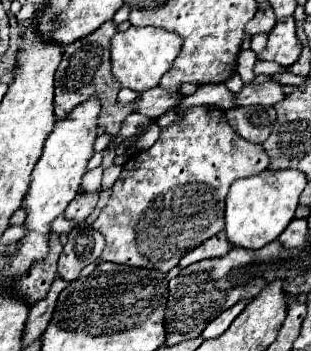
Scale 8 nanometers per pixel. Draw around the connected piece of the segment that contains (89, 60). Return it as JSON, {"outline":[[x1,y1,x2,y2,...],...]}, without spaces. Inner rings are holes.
{"outline":[[110,20,106,24,102,24,96,32,88,34,86,38,80,38,68,46,64,46,64,56,62,62,56,70,56,98,54,98,54,114,58,120,66,118,78,104,90,100,90,98,98,98,102,104,100,116,98,116,98,126,104,128,104,132,116,140,120,134,120,124,122,120,134,112,134,106,118,106,116,104,116,94,120,90,120,86,112,80,110,74,110,40,116,34,116,24]]}

